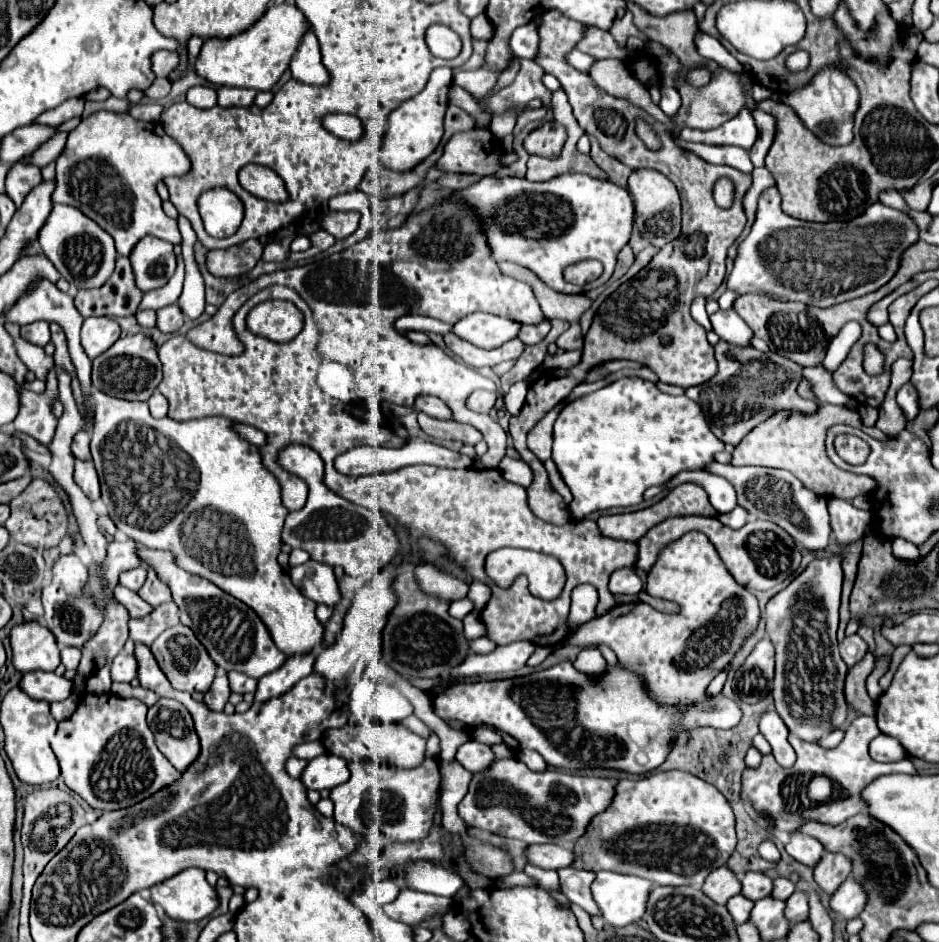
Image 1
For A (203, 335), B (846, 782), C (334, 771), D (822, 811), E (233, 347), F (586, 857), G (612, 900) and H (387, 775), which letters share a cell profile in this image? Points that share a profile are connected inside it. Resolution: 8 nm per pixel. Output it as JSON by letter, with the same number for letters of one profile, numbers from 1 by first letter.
{"A":1,"B":2,"C":3,"D":2,"E":1,"F":4,"G":5,"H":6}

